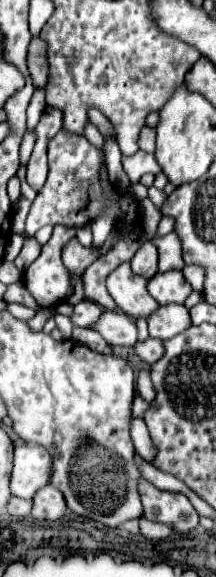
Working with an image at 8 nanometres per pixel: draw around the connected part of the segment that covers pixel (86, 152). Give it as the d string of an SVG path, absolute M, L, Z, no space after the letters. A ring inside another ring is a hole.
M62 128L52 140L48 140L50 174L32 202L32 208L26 218L26 232L34 236L36 230L46 224L82 228L94 222L104 212L106 206L100 180L102 164L104 164L102 152L94 144L90 144L84 136L72 136L72 132L64 132Z

